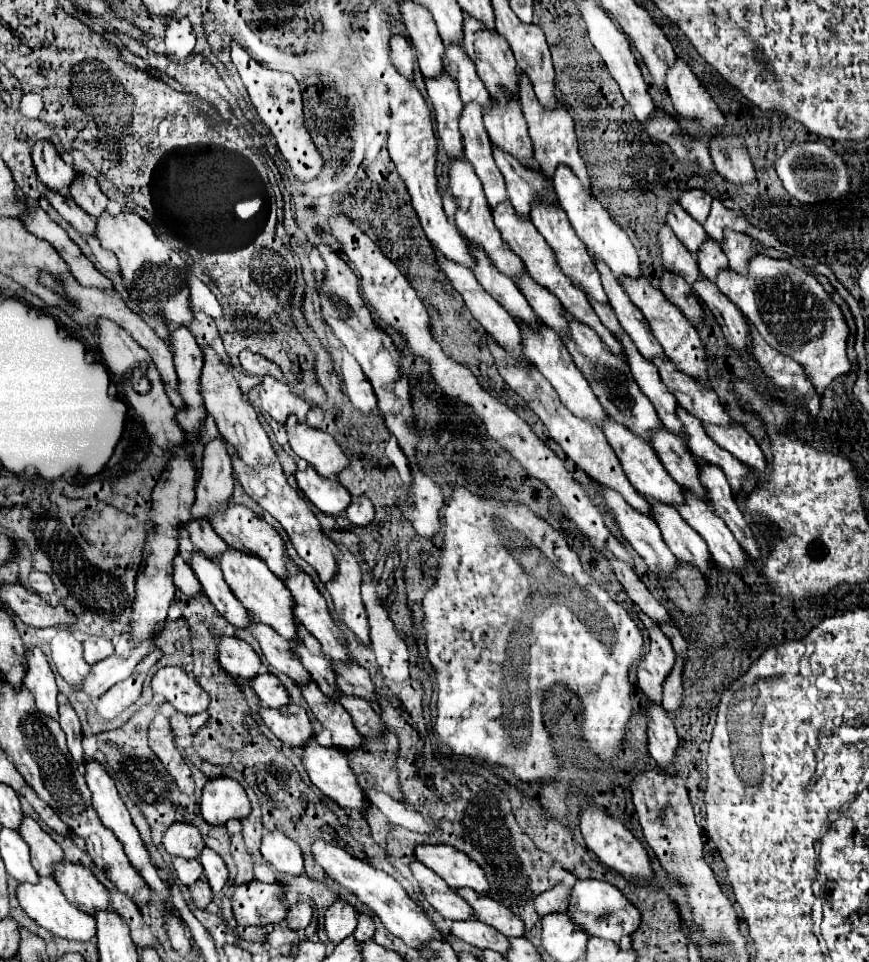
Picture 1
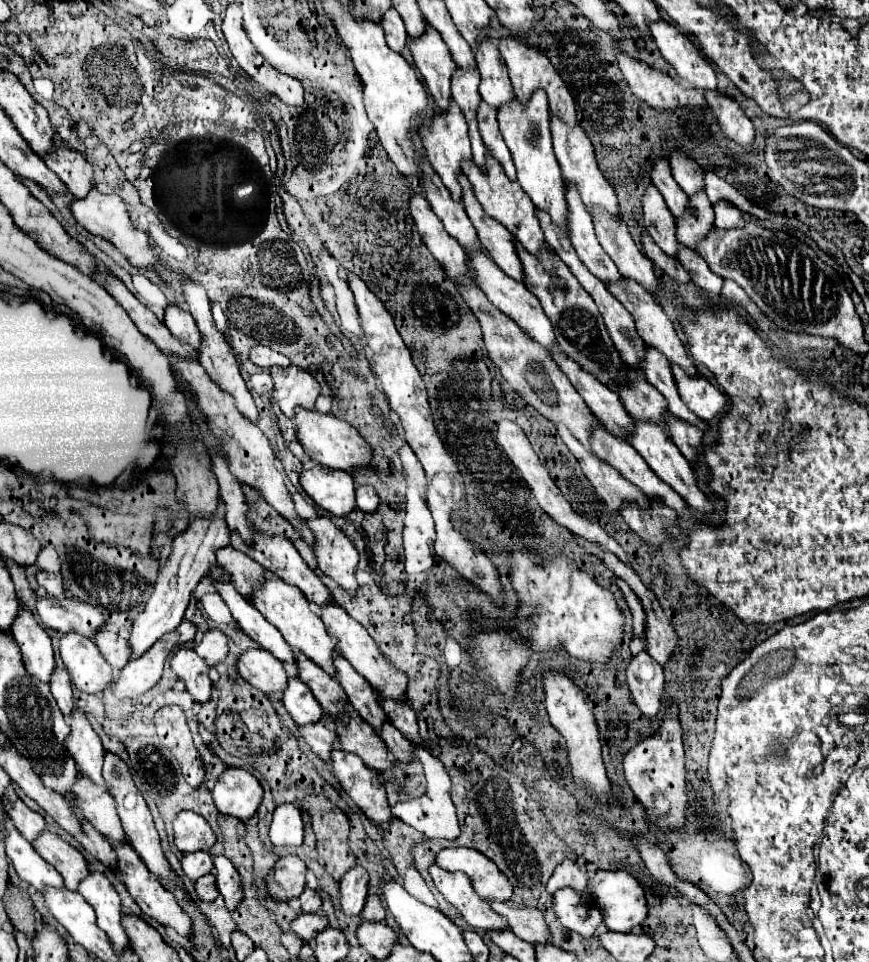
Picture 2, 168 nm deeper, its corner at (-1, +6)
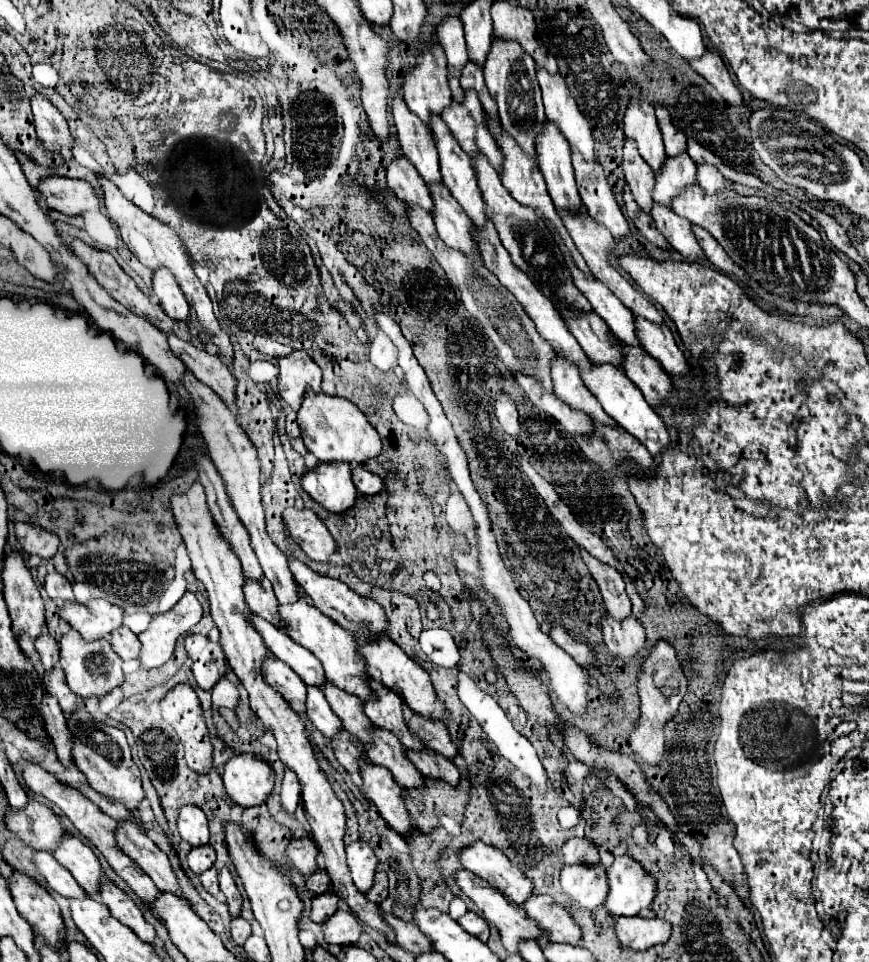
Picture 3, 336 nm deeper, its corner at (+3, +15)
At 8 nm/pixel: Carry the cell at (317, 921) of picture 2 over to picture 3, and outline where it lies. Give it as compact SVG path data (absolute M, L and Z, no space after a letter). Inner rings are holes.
M324 892L320 896L314 896L312 900L312 914L310 918L314 922L326 922L336 910L338 910L338 894L336 892Z

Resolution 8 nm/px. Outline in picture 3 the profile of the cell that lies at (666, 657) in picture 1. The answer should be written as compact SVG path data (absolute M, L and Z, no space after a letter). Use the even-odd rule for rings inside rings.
M580 548L580 556L602 592L606 610L614 614L616 618L626 618L630 614L630 598L626 594L626 584L624 584L622 574L616 568L590 556L584 548Z

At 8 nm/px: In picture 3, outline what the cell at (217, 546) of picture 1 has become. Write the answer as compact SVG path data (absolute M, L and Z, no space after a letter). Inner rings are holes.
M262 578L262 582L258 582L258 584L254 584L254 580L246 580L244 594L246 594L246 602L254 614L262 616L264 620L274 624L276 628L286 626L282 616L278 616L278 600L274 596L272 584L266 578Z

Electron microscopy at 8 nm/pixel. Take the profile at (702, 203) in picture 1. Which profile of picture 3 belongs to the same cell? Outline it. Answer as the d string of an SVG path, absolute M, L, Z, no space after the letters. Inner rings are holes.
M656 106L656 118L658 118L658 126L660 132L664 136L664 146L666 146L666 154L668 156L676 156L678 152L686 150L686 136L674 128L670 112L664 106Z

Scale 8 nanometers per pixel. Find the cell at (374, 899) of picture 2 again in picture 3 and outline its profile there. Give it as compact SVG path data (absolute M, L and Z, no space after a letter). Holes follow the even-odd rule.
M378 872L376 874L374 886L366 892L366 896L368 896L368 900L378 902L378 904L388 896L388 876L386 876L386 872Z

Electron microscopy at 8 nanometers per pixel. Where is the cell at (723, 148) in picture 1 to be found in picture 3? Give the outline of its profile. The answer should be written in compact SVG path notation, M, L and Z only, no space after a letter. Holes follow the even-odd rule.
M706 50L702 56L694 58L694 60L688 60L690 66L700 74L704 76L718 92L722 92L722 98L732 104L732 106L738 106L742 104L742 94L738 90L738 86L734 84L734 80L730 78L730 72L728 68L724 66L722 58L718 52L714 50Z

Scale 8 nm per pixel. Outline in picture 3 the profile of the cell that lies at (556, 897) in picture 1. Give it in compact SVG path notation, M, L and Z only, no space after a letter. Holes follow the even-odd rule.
M588 836L570 838L562 850L564 850L564 864L590 864L592 866L600 862L596 844Z

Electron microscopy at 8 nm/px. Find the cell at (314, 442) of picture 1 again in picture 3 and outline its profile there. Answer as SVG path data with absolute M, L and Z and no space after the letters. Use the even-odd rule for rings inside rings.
M306 392L304 402L298 410L298 426L302 430L302 440L306 448L320 462L358 462L364 464L382 452L382 442L374 426L362 414L362 410L346 398Z

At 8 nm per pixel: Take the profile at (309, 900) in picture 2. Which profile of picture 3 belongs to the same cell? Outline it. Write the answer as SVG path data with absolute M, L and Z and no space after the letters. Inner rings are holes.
M326 870L314 872L312 876L306 878L306 886L308 886L308 890L312 890L314 894L326 892L326 890L330 888L330 876L328 876L328 872L326 872Z

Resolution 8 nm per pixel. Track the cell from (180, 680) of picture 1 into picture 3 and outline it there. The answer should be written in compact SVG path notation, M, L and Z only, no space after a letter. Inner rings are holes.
M190 634L186 636L186 652L194 660L192 672L198 686L202 690L212 690L228 668L222 646L202 634Z

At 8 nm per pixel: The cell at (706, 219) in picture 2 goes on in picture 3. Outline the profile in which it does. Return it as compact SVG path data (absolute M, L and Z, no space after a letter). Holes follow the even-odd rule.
M680 152L678 156L670 158L666 156L664 164L660 166L660 172L656 174L656 186L654 186L654 200L670 206L672 198L682 190L686 184L696 182L696 164L688 156L688 152Z

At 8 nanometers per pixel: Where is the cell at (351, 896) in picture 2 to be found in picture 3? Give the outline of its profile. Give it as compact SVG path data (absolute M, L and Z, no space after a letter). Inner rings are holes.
M358 840L346 846L346 854L348 854L348 866L350 866L356 888L360 892L368 892L374 880L376 866L378 866L378 858L374 850L370 848L370 844Z

